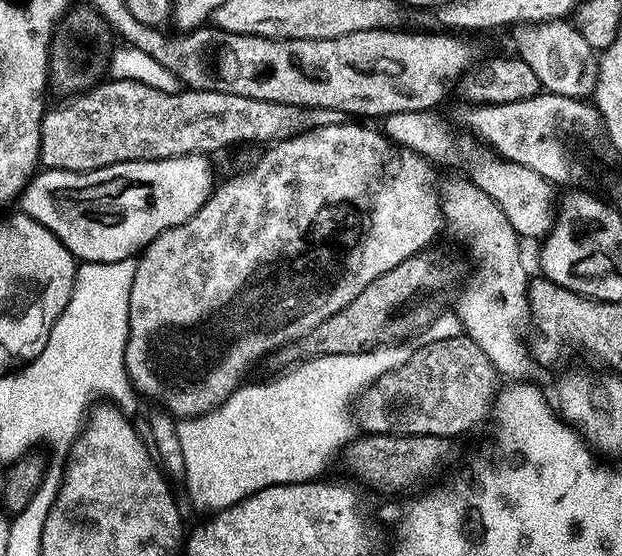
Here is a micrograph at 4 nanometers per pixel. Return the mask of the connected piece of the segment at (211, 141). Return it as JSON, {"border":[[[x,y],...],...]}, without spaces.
{"border":[[[115,79],[103,81],[71,100],[73,101],[64,106],[47,109],[40,123],[40,164],[45,169],[89,172],[118,162],[165,160],[168,157],[188,155],[210,156],[210,153],[218,152],[236,142],[250,144],[253,136],[271,136],[274,142],[279,142],[315,128],[345,123],[348,118],[347,113],[333,108],[274,103],[212,89],[188,88],[172,94],[154,90],[140,81]]]}

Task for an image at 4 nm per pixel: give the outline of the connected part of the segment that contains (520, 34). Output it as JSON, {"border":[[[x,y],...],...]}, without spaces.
{"border":[[[567,19],[545,20],[517,27],[515,32],[515,51],[534,69],[534,74],[538,74],[543,91],[575,100],[583,100],[595,93],[600,73],[598,52],[582,38],[574,23]]]}

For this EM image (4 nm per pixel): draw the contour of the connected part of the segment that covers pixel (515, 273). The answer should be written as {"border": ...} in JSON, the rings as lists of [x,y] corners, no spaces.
{"border":[[[471,179],[452,180],[442,188],[442,214],[458,239],[464,240],[476,269],[460,292],[454,311],[460,319],[463,335],[474,338],[501,377],[520,382],[534,369],[534,361],[525,338],[530,332],[528,282],[530,271],[520,257],[521,237],[506,222],[506,214],[498,210],[494,198],[483,192]]]}

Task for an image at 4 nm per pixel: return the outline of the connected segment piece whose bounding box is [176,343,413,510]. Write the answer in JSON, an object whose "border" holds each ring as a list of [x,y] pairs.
{"border":[[[407,343],[389,344],[387,348],[375,348],[373,352],[363,352],[362,354],[330,354],[322,358],[314,358],[313,360],[303,361],[288,372],[285,376],[280,376],[277,380],[272,380],[269,384],[251,384],[237,388],[226,402],[222,402],[214,410],[210,410],[201,416],[184,418],[176,425],[178,438],[181,440],[182,455],[185,458],[185,480],[184,484],[188,488],[188,492],[192,495],[192,500],[196,504],[201,504],[204,508],[212,508],[211,510],[219,510],[229,508],[231,504],[238,504],[245,500],[246,497],[254,495],[258,490],[269,488],[275,484],[303,484],[305,482],[315,481],[324,474],[328,468],[328,463],[332,459],[339,457],[343,449],[354,439],[358,432],[358,425],[354,419],[354,405],[360,395],[378,378],[382,378],[382,374],[386,374],[390,370],[394,370],[398,366],[402,366],[412,357],[413,349]]]}

